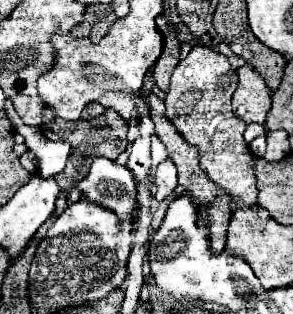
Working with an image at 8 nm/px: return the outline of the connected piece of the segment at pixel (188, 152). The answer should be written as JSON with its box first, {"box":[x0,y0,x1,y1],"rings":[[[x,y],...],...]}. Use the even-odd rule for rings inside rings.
{"box":[148,93,232,255],"rings":[[[148,93],[148,105],[150,105],[150,117],[156,125],[156,137],[166,145],[166,151],[168,151],[168,157],[170,161],[178,167],[178,185],[182,185],[188,193],[190,193],[190,199],[194,205],[198,205],[198,209],[202,209],[202,213],[198,213],[198,225],[208,229],[210,235],[210,251],[216,255],[216,253],[222,253],[224,251],[224,245],[226,245],[226,231],[228,231],[228,221],[232,217],[232,211],[230,211],[230,199],[226,197],[226,193],[222,193],[222,189],[218,189],[218,185],[214,185],[206,173],[200,169],[198,165],[198,151],[194,147],[190,147],[182,135],[178,135],[178,131],[174,129],[174,125],[166,119],[164,115],[164,101],[156,95],[156,93]]]}

